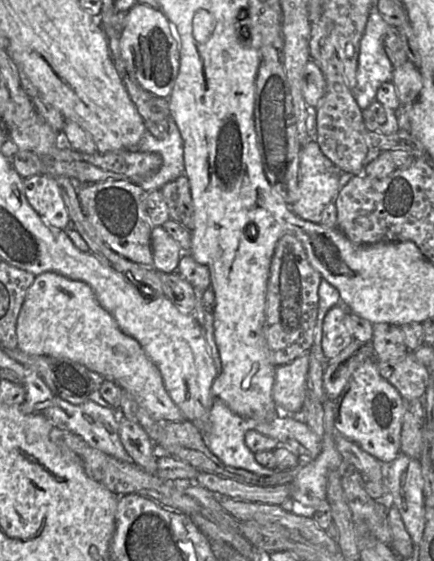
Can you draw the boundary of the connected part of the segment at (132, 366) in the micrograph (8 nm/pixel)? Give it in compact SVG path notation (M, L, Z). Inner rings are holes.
M55 272L37 275L20 310L16 335L18 348L28 355L67 358L116 383L158 422L185 421L170 398L157 366L141 345L125 334L113 316L98 302L85 282Z

